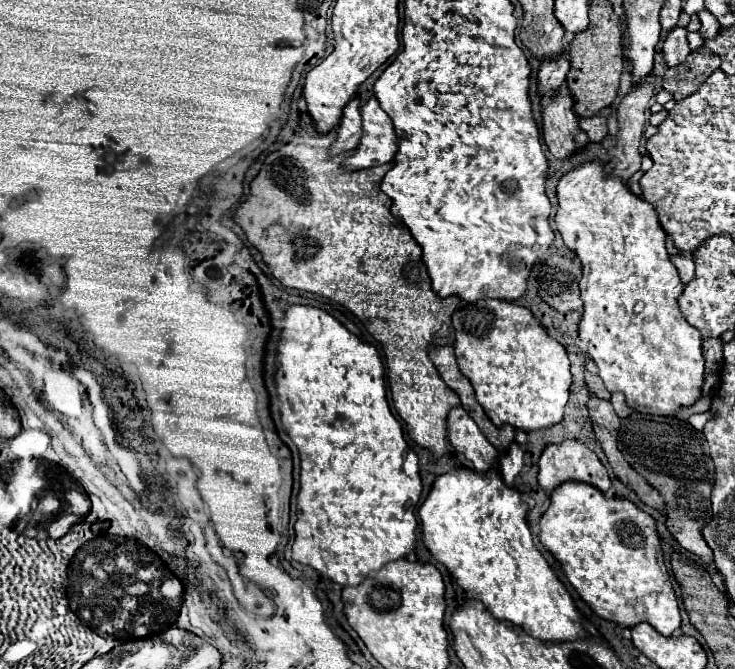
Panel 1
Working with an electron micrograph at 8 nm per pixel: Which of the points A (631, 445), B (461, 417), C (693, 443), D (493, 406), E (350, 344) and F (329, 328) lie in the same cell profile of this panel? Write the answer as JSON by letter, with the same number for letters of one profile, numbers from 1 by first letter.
{"A":1,"B":2,"C":1,"D":3,"E":4,"F":4}

